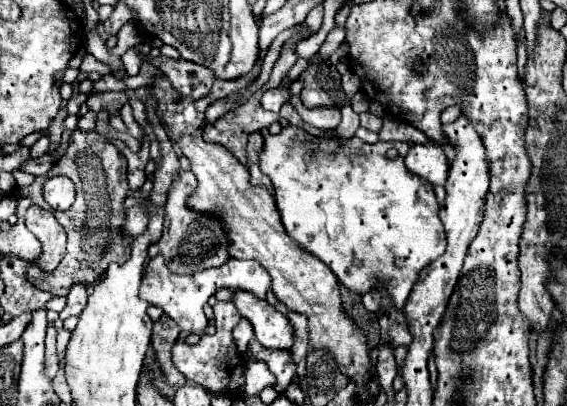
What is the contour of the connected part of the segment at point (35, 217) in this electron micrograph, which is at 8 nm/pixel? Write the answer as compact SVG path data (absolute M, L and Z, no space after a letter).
M36 205L26 211L25 224L29 230L38 230L39 241L43 243L39 265L45 271L53 271L65 255L65 245L67 245L65 229L59 225L53 213Z

